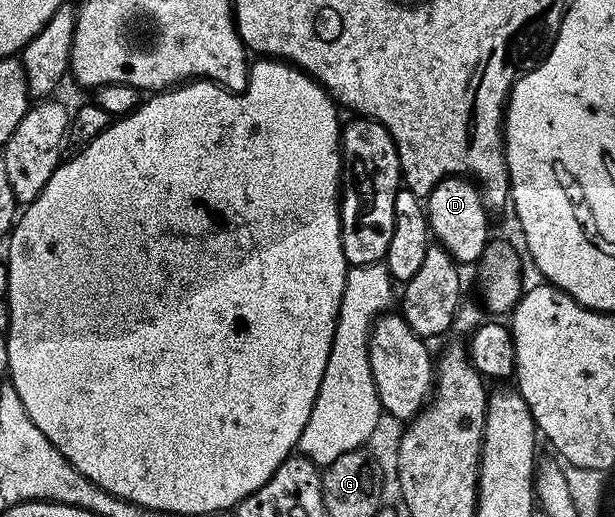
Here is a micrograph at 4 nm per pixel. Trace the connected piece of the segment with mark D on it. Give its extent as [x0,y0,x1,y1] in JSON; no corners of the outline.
[426,176,490,264]

